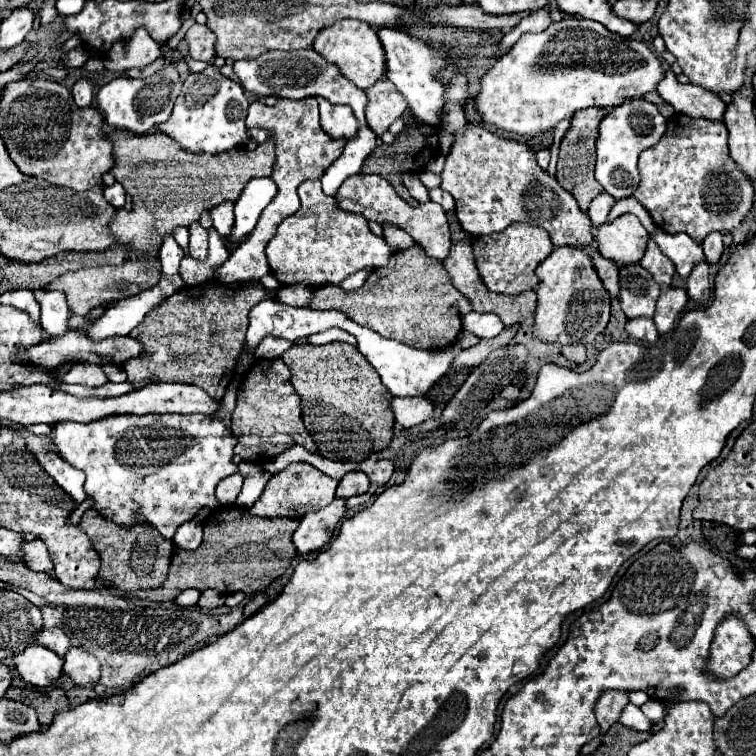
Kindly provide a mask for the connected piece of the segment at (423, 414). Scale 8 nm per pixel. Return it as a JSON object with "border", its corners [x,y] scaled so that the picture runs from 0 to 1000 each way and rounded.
{"border":[[[521,525],[519,544],[521,544],[521,554],[532,565],[542,567],[542,565],[556,562],[558,557],[563,557],[574,549],[574,530],[566,525],[545,525],[545,528]]]}

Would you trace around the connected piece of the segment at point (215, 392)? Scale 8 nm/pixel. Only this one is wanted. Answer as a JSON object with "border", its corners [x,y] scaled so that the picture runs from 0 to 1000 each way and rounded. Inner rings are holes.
{"border":[[[278,369],[270,377],[238,382],[204,406],[190,425],[172,438],[172,446],[185,451],[190,462],[183,472],[161,483],[169,496],[167,504],[177,512],[190,512],[201,504],[254,507],[270,515],[283,530],[291,530],[323,459],[328,411],[354,393],[360,393],[360,385],[344,372],[299,377]]]}

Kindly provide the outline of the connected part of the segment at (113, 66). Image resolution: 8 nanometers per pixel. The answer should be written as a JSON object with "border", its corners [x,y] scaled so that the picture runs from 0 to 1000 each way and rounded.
{"border":[[[183,38],[167,57],[153,57],[148,70],[138,78],[138,89],[146,94],[169,94],[169,91],[190,91],[201,81],[214,73],[214,65],[201,54],[193,38]]]}

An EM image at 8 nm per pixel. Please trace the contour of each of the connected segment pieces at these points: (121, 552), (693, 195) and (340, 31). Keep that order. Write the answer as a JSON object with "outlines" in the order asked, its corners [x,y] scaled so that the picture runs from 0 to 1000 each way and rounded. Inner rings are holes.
{"outlines":[[[[116,673],[108,681],[106,697],[122,713],[124,726],[132,731],[135,750],[130,763],[138,771],[153,774],[159,782],[183,782],[183,779],[204,779],[217,771],[222,761],[225,739],[230,734],[230,716],[214,710],[204,697],[190,692],[177,692],[172,700],[164,700],[132,681],[127,673]]],[[[892,149],[876,184],[847,202],[847,242],[839,261],[881,308],[910,308],[929,321],[937,308],[971,306],[997,269],[997,247],[963,202],[963,173],[958,163],[915,157]]],[[[452,25],[444,33],[426,38],[415,54],[415,65],[431,75],[434,81],[444,83],[452,94],[452,99],[458,99],[463,107],[468,107],[471,115],[476,118],[487,118],[492,115],[497,107],[511,104],[511,70],[508,62],[497,46],[497,41],[481,30],[481,28],[471,28],[471,25]]]]}

